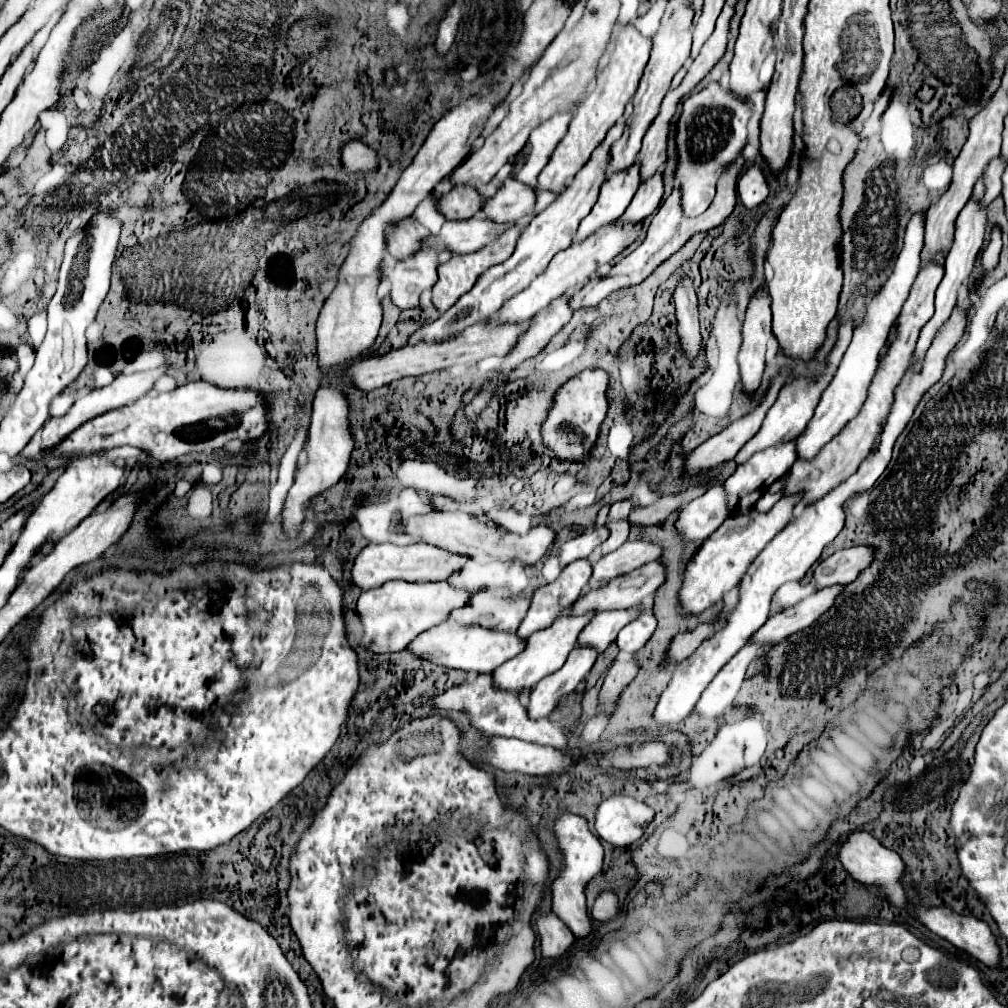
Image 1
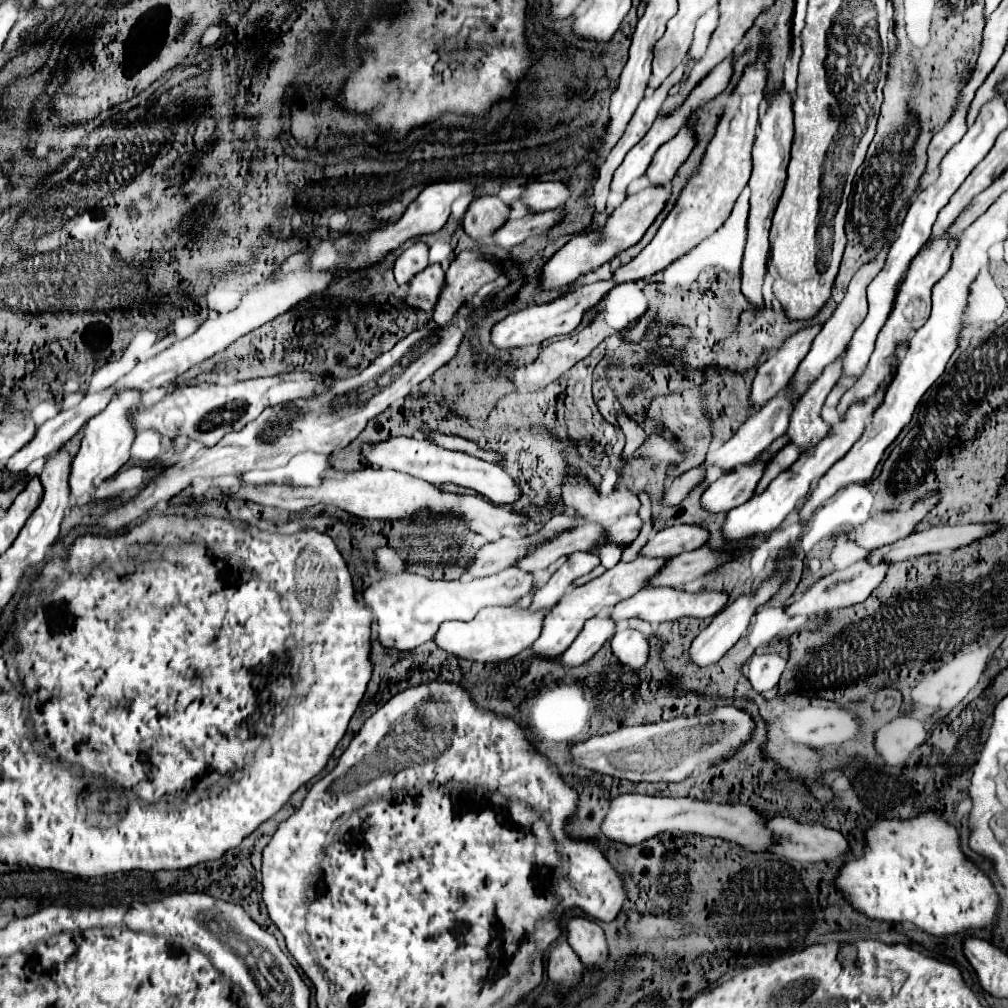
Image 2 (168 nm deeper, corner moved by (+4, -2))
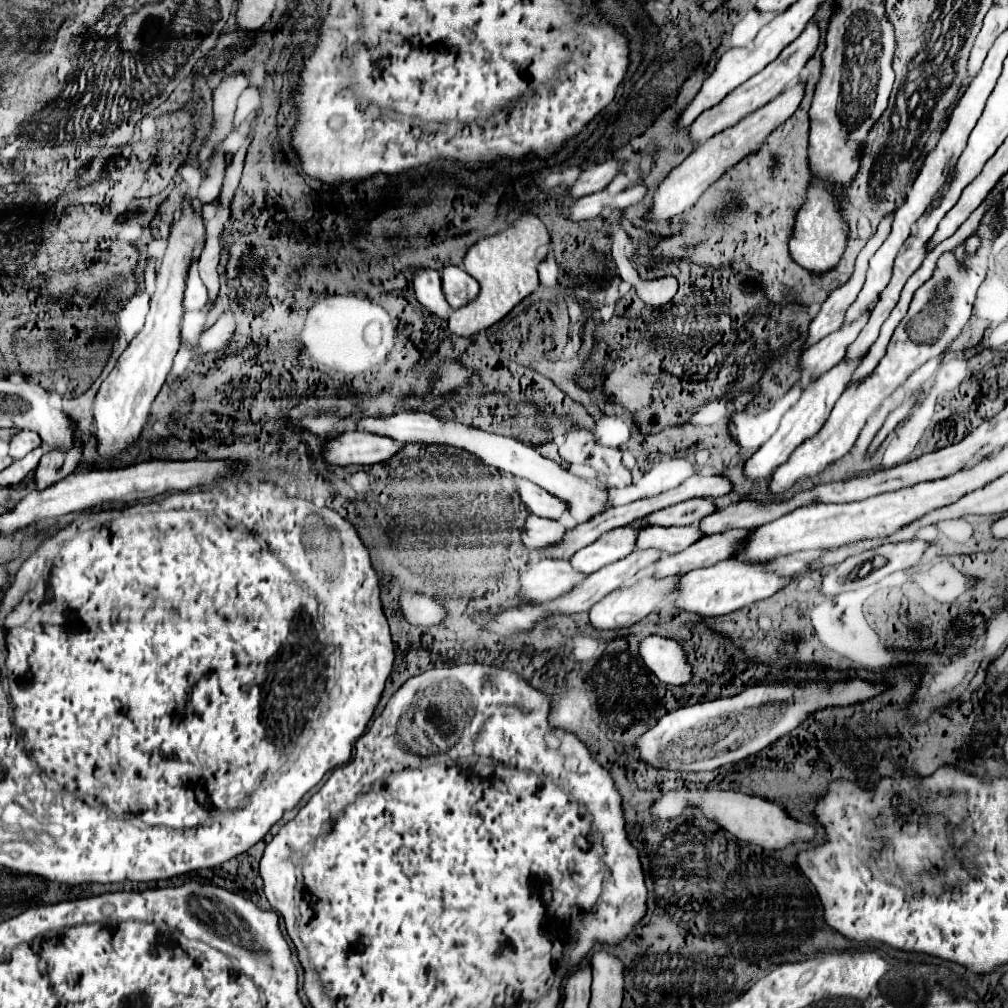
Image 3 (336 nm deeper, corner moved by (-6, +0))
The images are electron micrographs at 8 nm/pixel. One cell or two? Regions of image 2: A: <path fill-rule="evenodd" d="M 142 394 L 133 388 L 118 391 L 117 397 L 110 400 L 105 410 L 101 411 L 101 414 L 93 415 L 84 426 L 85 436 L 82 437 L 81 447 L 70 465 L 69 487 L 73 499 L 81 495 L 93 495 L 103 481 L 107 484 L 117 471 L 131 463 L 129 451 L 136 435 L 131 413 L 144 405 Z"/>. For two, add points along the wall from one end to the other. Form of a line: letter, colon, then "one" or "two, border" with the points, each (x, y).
A: one

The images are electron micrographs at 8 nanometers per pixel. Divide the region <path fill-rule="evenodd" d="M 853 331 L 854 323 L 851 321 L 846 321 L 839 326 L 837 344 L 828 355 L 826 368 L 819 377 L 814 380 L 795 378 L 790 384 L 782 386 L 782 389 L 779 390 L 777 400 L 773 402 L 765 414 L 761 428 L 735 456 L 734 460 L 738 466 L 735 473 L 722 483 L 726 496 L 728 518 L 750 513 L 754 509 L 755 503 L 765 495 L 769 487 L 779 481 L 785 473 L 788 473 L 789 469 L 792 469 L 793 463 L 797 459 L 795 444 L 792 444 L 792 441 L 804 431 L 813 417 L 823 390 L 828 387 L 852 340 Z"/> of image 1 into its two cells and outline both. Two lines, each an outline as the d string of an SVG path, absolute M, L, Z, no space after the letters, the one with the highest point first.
M846 321L839 326L837 344L835 344L831 354L828 355L826 368L819 377L814 380L795 378L790 384L782 386L782 389L779 390L777 400L773 402L773 405L771 405L767 414L765 414L761 428L758 429L754 437L743 445L743 448L737 453L737 456L735 456L734 460L737 466L746 463L752 455L759 451L769 449L769 447L774 447L780 443L794 441L798 434L804 431L811 417L813 417L814 411L820 401L821 394L823 394L823 390L828 387L833 374L836 373L837 366L840 365L840 361L852 340L853 331L854 323L851 321Z
M789 442L780 443L774 447L769 447L769 449L759 451L752 455L746 463L739 465L735 469L735 473L722 483L726 496L728 518L750 513L754 509L755 503L765 495L769 487L779 481L785 473L788 473L789 469L792 469L796 459L795 444Z

